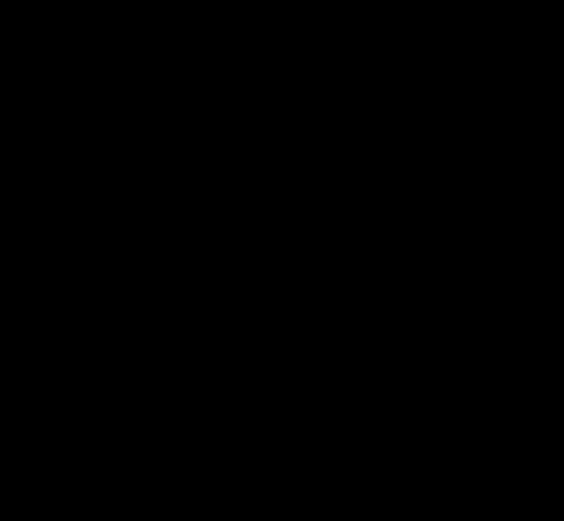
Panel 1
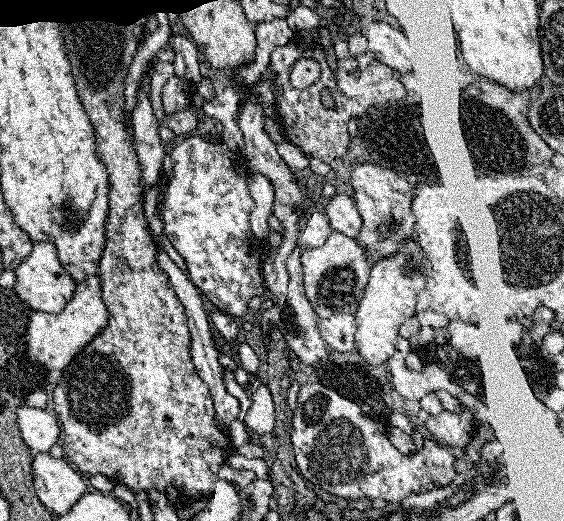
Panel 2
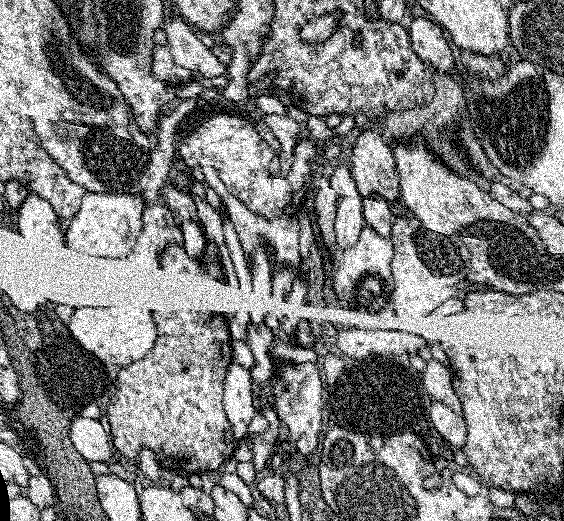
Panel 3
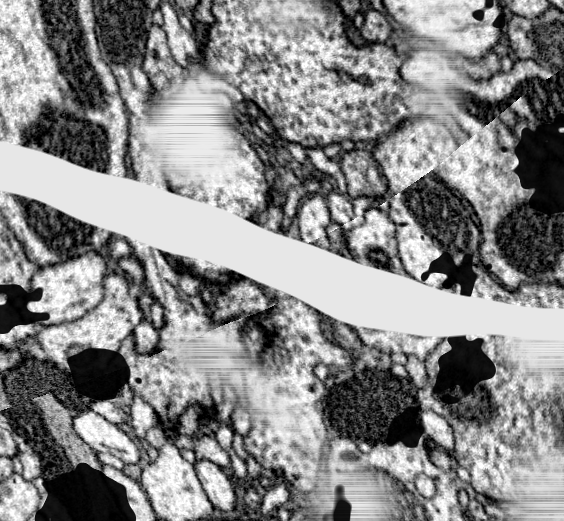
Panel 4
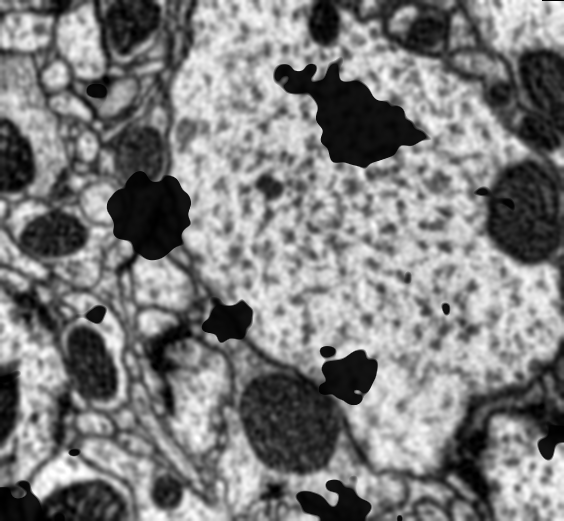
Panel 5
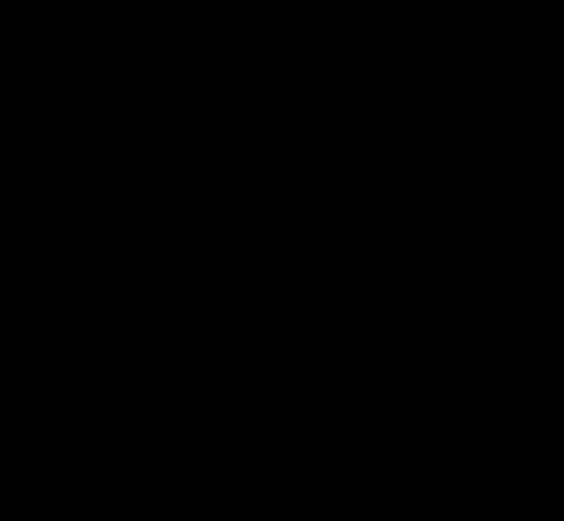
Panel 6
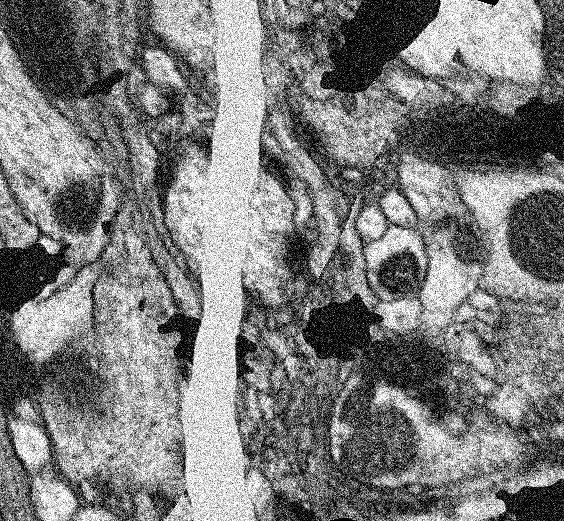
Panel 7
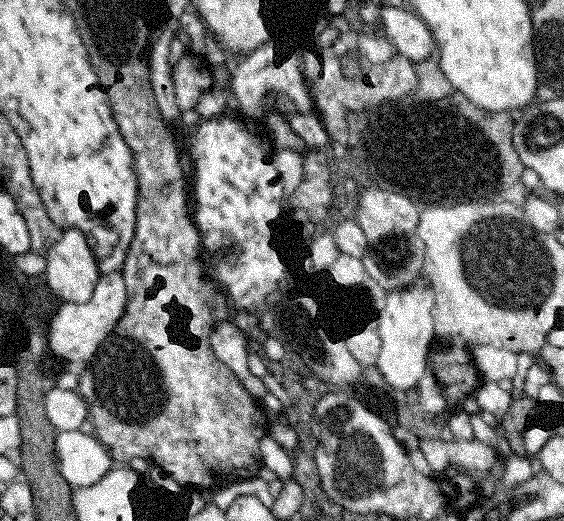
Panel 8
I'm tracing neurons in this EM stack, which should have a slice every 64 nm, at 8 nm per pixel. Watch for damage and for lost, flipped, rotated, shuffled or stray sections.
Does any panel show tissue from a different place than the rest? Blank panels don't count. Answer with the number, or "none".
5

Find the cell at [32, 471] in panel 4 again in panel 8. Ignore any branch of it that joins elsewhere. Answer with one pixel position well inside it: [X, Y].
[18, 500]

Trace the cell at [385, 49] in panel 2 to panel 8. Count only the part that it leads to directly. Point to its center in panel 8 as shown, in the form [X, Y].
[408, 32]

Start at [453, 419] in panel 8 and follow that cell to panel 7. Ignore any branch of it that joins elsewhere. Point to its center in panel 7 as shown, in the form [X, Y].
[485, 387]

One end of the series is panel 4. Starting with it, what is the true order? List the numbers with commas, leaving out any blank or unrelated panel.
4, 3, 7, 2, 8

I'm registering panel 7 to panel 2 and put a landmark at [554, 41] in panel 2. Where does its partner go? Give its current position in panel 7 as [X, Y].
[560, 48]

